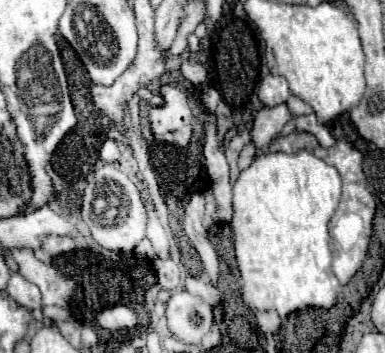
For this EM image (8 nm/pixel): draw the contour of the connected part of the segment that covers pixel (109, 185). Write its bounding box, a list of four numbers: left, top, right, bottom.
[82,164,146,250]

